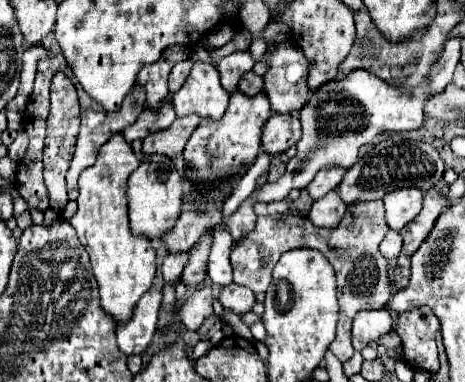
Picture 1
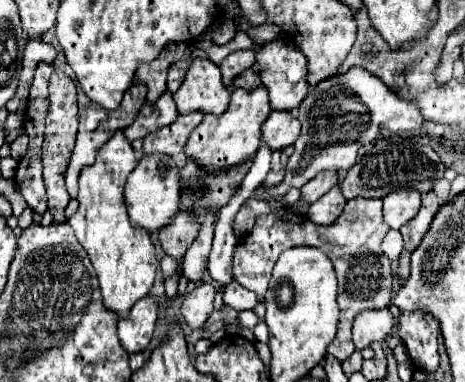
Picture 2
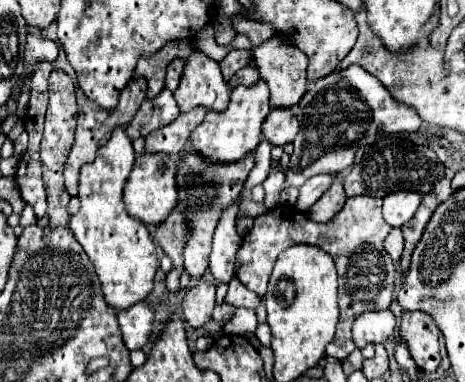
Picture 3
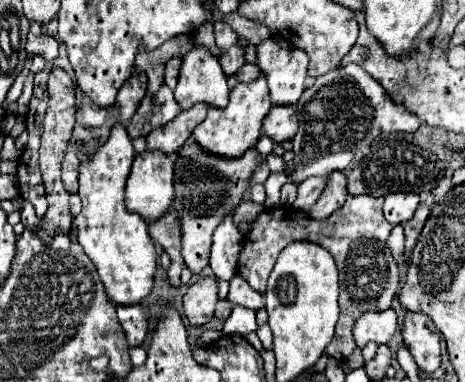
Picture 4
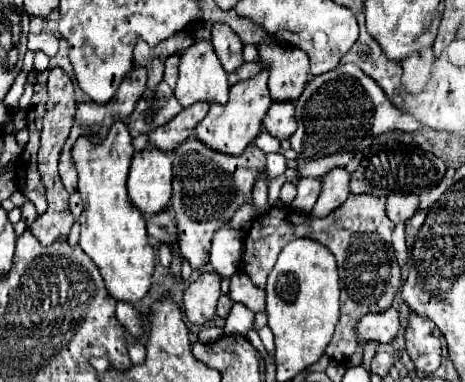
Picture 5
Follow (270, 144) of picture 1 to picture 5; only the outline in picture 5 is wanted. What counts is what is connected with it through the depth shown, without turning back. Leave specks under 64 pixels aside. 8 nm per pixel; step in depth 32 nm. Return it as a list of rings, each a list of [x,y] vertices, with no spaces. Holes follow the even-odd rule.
[[[272,102],[264,118],[264,130],[276,136],[278,140],[290,138],[296,132],[294,104],[292,102]]]

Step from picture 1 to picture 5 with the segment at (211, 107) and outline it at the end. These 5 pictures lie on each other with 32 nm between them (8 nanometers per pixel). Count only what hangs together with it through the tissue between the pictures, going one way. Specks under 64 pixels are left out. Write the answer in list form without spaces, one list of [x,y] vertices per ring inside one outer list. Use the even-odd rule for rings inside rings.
[[[196,40],[190,48],[180,52],[180,64],[178,64],[178,84],[174,88],[176,100],[186,108],[194,102],[208,100],[208,102],[220,102],[224,104],[228,100],[228,82],[226,82],[226,70],[222,68],[212,42],[208,40]]]

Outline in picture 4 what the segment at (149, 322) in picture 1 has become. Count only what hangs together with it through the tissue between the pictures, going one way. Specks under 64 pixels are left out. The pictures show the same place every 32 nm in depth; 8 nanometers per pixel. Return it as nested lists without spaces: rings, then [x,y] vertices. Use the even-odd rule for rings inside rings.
[[[118,306],[118,320],[126,332],[130,346],[142,344],[148,332],[148,318],[150,316],[140,306]]]

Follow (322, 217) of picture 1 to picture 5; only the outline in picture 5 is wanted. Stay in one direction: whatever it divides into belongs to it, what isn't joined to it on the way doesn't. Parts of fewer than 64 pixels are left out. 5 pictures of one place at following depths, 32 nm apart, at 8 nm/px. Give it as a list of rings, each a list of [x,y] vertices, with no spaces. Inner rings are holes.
[[[334,168],[328,172],[328,176],[322,176],[322,190],[318,196],[318,202],[314,204],[312,214],[314,216],[328,216],[332,210],[336,210],[350,194],[350,172],[346,168]]]

